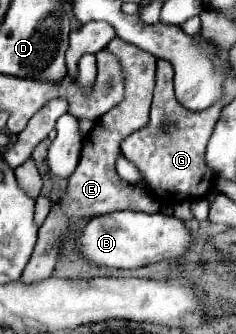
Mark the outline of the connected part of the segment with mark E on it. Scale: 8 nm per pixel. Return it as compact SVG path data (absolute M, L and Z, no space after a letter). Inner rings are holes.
M118 37L108 45L108 51L114 53L124 69L124 79L126 79L126 91L124 99L120 105L110 109L106 115L102 115L94 129L88 133L88 137L82 143L82 155L76 171L68 177L68 189L66 197L52 207L50 215L46 217L44 225L38 229L38 241L32 251L32 257L20 277L22 283L34 283L34 281L44 281L52 275L56 257L58 257L58 243L60 237L64 235L70 219L78 217L94 217L102 213L112 213L112 211L144 211L144 213L156 213L160 211L160 201L148 193L144 187L134 187L126 181L122 181L114 169L116 159L120 157L120 143L124 137L134 133L136 129L144 127L148 123L148 113L150 113L150 101L152 101L152 89L154 89L154 73L156 73L156 57L150 53L144 53L142 49L136 49L134 45L128 45L120 41Z

